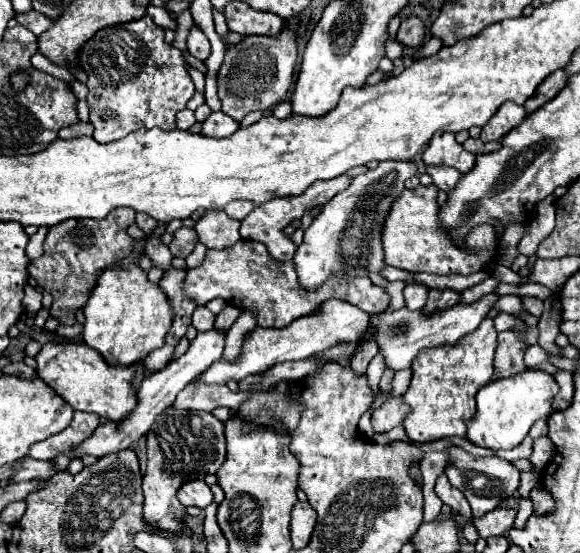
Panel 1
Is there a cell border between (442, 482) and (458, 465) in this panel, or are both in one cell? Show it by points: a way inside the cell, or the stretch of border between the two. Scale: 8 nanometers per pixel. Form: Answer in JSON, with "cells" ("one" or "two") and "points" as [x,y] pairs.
{"cells":"two","points":[[444,473],[447,475],[449,482],[455,488],[461,490],[463,496],[469,501],[472,519]]}

